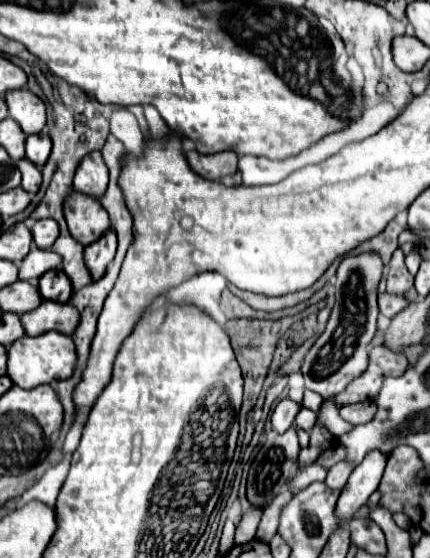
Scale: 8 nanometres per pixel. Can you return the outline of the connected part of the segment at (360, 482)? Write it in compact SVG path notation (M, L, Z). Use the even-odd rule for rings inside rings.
M378 449L364 457L364 461L352 471L348 483L342 489L342 495L336 505L338 517L350 519L368 501L368 497L378 489L386 461L388 459Z

